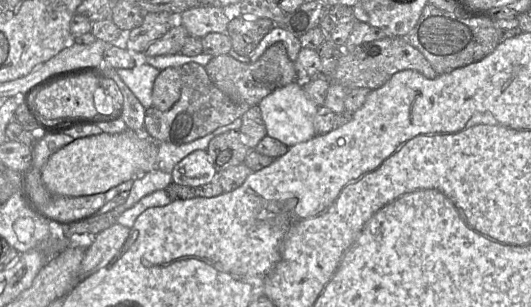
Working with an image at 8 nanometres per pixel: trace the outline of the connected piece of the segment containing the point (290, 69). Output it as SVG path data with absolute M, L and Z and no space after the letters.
M277 42L268 47L261 57L254 63L242 63L229 54L214 56L205 66L211 81L231 101L237 104L256 106L273 91L290 83L300 81L300 70L295 63L289 60L283 43Z

